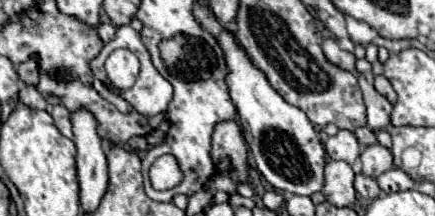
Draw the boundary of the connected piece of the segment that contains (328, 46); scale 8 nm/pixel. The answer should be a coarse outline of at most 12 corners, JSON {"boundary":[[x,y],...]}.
{"boundary":[[325,40],[327,60],[355,72],[355,56],[341,50],[337,40]]}

